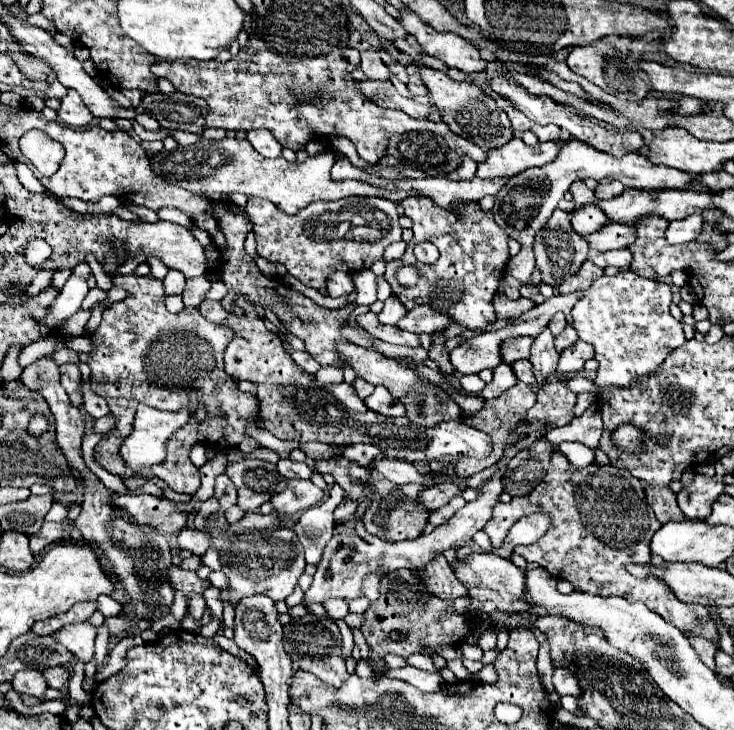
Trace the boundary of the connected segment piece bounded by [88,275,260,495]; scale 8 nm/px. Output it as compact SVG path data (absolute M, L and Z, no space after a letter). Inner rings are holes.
M124 275L124 277L116 277L114 285L120 285L124 289L128 289L128 297L124 301L112 303L106 311L103 311L102 323L96 329L94 335L90 335L92 339L92 353L88 355L88 367L92 369L90 373L90 389L96 395L102 395L104 399L110 399L110 411L116 415L116 429L110 431L94 449L96 453L96 461L108 469L114 475L122 475L122 477L160 477L164 479L174 491L178 493L196 493L196 489L200 487L200 477L198 477L198 469L192 465L190 461L190 447L194 443L202 443L204 445L222 445L224 449L228 447L236 447L242 443L242 439L248 437L246 427L248 425L256 425L258 415L260 415L260 401L256 395L250 393L242 393L236 385L236 381L224 371L224 349L232 339L232 331L226 325L212 325L208 323L196 307L186 307L182 313L172 315L164 304L162 297L162 281L152 279L152 277L136 277L136 275ZM136 403L146 403L152 405L156 409L166 409L166 411L176 411L182 407L188 409L196 409L200 403L206 405L208 415L214 417L218 411L226 413L226 419L218 419L218 421L204 421L198 431L180 431L176 433L176 441L168 443L168 457L162 465L150 467L150 469L142 469L140 473L132 473L122 457L118 455L120 449L120 441L130 433L132 421L134 421L134 413L136 413Z

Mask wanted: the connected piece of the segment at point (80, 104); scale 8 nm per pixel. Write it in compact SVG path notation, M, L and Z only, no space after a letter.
M68 89L68 95L62 99L62 105L58 109L58 119L70 127L86 127L94 121L84 101L80 101L80 95L72 89Z

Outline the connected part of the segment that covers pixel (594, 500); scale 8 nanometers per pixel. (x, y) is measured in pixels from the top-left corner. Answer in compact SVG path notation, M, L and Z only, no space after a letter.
M560 451L550 457L550 469L542 483L524 497L512 497L510 503L496 503L490 521L484 525L492 547L500 547L508 529L524 515L542 511L552 513L552 525L548 537L542 537L536 545L516 547L514 553L526 561L534 561L558 579L566 579L574 585L574 591L592 593L600 597L624 597L630 603L644 603L680 631L692 631L708 639L718 637L716 623L712 621L704 605L682 603L664 581L646 577L644 581L632 577L626 565L652 563L650 539L662 527L650 505L644 499L644 485L632 477L628 469L616 469L614 465L590 463L588 467L574 469Z

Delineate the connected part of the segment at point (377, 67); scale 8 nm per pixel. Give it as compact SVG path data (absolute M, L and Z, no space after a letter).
M364 51L360 67L368 79L390 79L390 75L392 75L392 73L388 73L388 67L382 63L382 59L376 51Z

